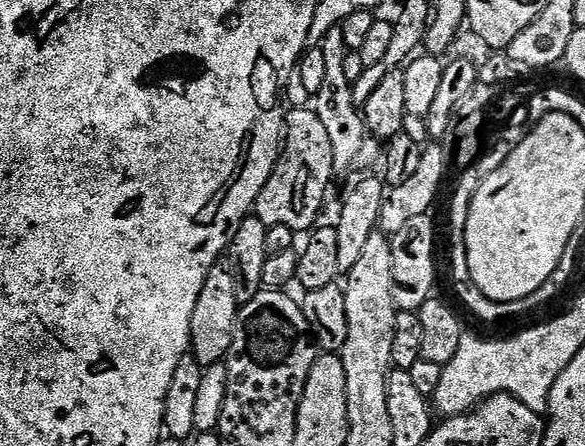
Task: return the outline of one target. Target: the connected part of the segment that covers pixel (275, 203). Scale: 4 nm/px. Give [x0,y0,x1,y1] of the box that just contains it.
[256,108,336,232]

